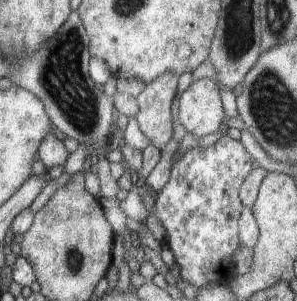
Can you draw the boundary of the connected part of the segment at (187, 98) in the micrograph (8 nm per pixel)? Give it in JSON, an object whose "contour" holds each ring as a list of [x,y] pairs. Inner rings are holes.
{"contour":[[[202,77],[191,81],[179,95],[178,118],[186,132],[197,138],[221,128],[226,117],[219,99],[219,88],[213,80]]]}

